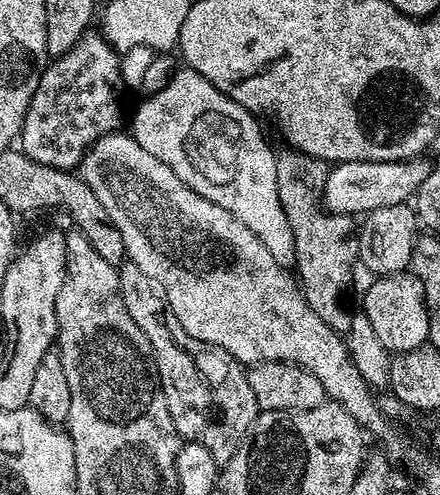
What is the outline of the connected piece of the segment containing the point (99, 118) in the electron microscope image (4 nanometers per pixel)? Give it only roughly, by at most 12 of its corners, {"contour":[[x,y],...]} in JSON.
{"contour":[[86,32],[45,67],[19,149],[73,170],[126,125],[122,55]]}

